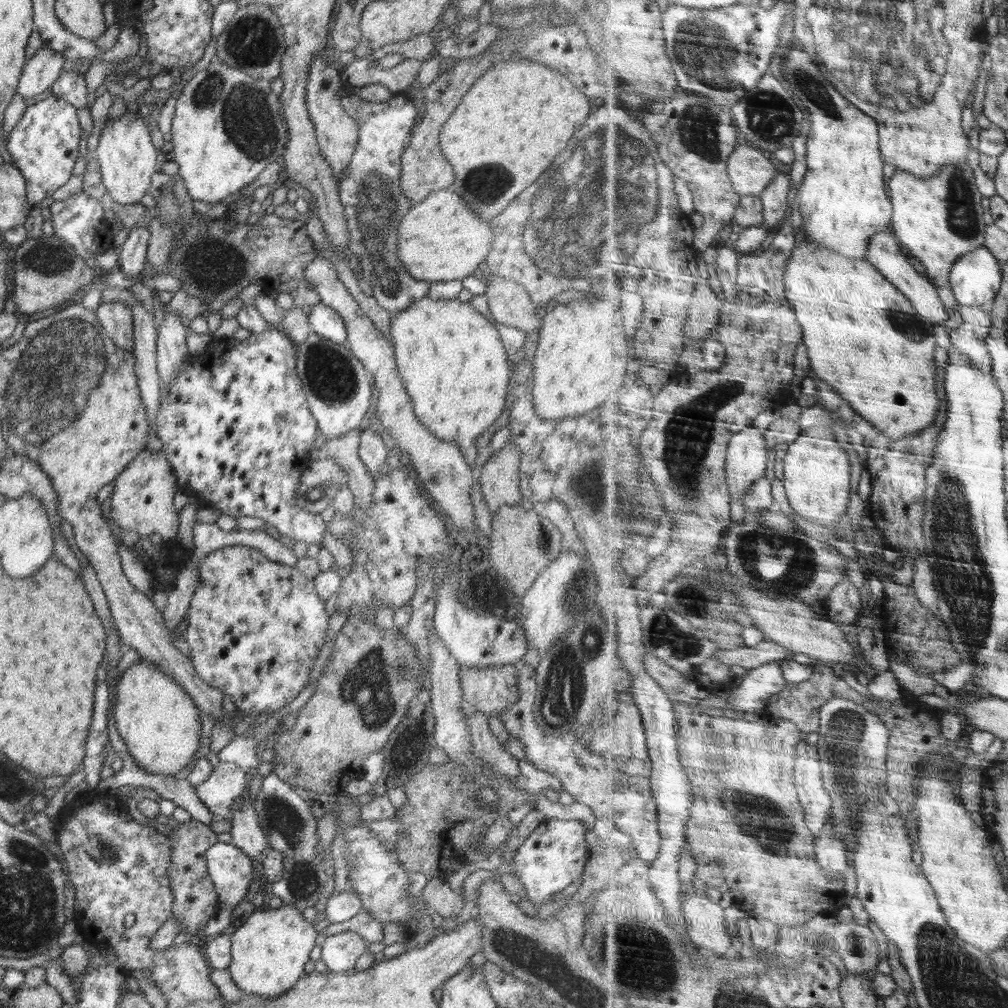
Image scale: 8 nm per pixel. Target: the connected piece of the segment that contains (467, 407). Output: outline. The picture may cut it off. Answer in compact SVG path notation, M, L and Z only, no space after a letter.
M426 296L412 303L408 308L392 315L389 333L391 336L391 345L395 352L397 371L399 372L408 396L411 398L416 419L424 425L426 430L432 433L436 439L454 442L456 446L460 446L460 443L465 440L471 442L475 441L476 438L483 435L483 432L488 431L490 426L498 419L498 416L504 412L505 406L507 405L506 395L511 373L509 367L510 356L507 354L507 350L501 341L496 327L469 302L462 302L458 298L434 300Z

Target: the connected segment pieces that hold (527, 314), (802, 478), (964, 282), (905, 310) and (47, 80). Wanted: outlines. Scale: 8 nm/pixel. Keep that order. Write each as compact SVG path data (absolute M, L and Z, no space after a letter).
M492 275L492 280L486 284L484 295L489 304L491 316L500 324L523 330L526 334L537 333L542 326L542 318L536 313L537 307L531 301L526 289L517 282Z
M816 426L803 431L790 445L784 462L785 478L782 482L797 514L824 526L839 523L842 516L848 514L852 494L852 460L831 428Z
M986 245L964 255L951 272L951 285L961 305L990 306L1003 288L1004 265Z
M802 241L794 250L790 267L787 268L785 283L787 285L787 297L795 305L800 324L803 325L804 338L803 347L809 354L813 371L828 384L831 384L844 398L848 399L853 407L866 420L870 420L880 432L890 436L894 440L904 440L908 436L918 436L926 431L934 422L939 414L940 398L936 390L936 334L934 328L936 324L928 317L918 312L915 304L900 290L899 285L895 285L888 277L880 272L880 269L866 259L857 259L846 256L841 252L826 248L817 247L812 241Z
M44 46L40 47L40 50L32 58L27 59L24 65L17 93L27 99L42 95L46 90L50 91L66 64L66 59L59 52Z

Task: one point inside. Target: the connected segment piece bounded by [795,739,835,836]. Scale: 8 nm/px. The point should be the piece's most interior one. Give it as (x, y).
(813, 793)

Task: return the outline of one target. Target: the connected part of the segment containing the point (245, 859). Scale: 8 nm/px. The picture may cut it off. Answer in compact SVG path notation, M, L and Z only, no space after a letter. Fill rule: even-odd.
M216 841L205 854L207 871L219 896L219 907L230 906L232 910L243 900L253 879L254 871L258 869L258 861L250 858L236 845Z

